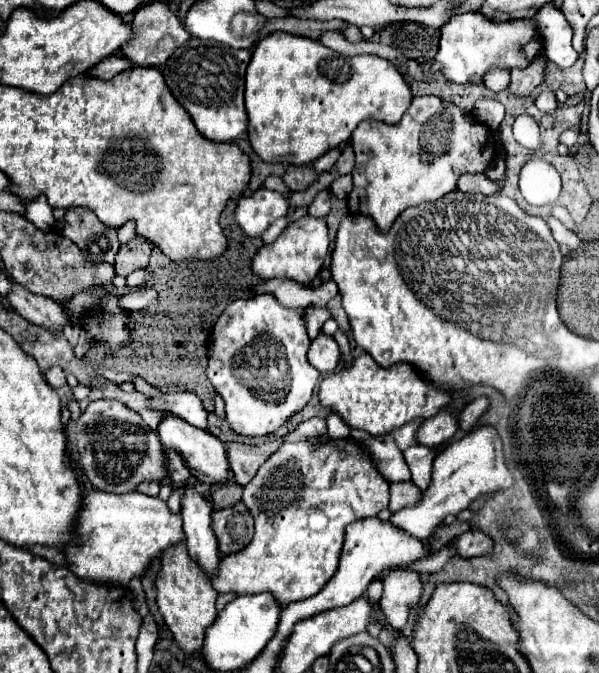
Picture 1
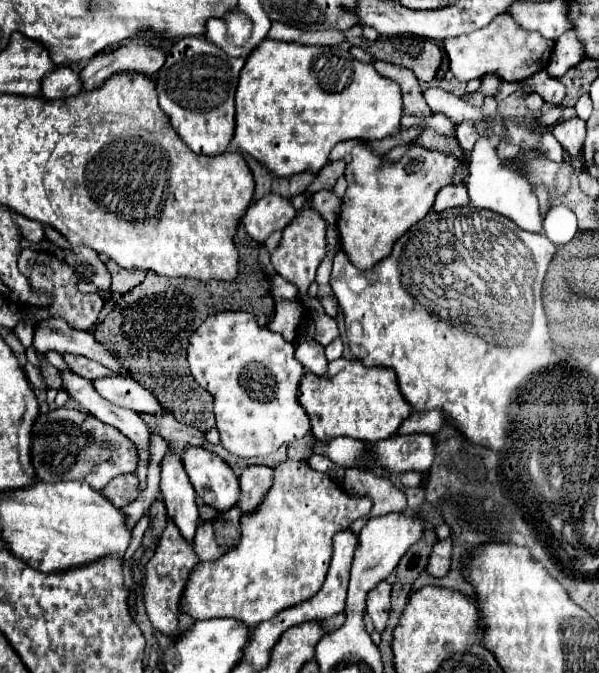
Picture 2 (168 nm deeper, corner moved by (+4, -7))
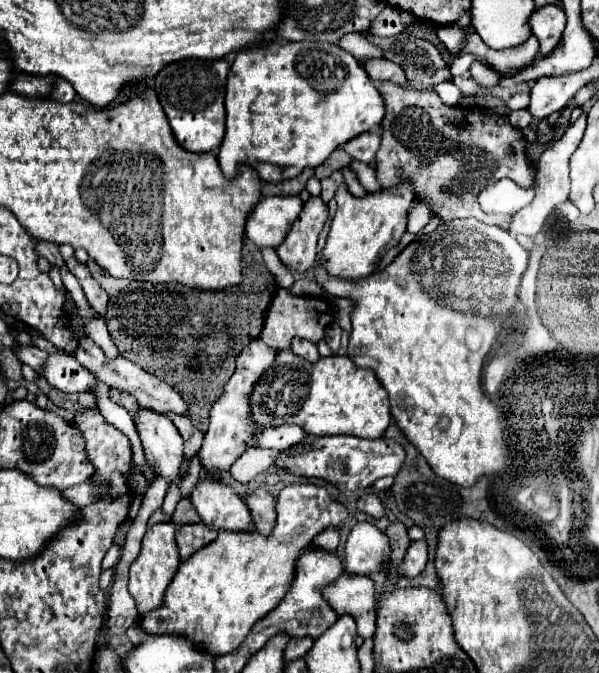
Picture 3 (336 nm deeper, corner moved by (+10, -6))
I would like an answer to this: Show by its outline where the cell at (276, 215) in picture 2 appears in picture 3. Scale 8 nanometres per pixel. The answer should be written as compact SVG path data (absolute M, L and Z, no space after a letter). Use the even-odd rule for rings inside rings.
M264 196L248 214L246 238L258 248L276 248L302 210L298 196Z

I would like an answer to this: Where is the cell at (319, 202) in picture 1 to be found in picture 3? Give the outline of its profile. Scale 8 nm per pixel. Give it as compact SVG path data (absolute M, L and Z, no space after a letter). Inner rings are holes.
M334 172L330 178L326 178L326 180L322 180L322 194L320 194L320 198L324 200L324 202L330 202L332 198L334 198L334 192L336 192L336 188L342 184L342 174L340 172Z

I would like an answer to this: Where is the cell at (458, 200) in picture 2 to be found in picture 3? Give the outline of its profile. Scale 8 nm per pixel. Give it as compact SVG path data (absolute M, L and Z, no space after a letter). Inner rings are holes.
M416 202L408 214L408 232L418 234L434 216L434 210L428 202Z

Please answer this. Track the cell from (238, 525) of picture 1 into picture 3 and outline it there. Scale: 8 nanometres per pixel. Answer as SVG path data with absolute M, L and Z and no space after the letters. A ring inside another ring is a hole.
M202 522L180 526L176 530L176 542L178 542L178 548L180 548L180 558L188 560L194 552L198 552L200 548L214 542L216 536L218 536L218 530L202 524Z

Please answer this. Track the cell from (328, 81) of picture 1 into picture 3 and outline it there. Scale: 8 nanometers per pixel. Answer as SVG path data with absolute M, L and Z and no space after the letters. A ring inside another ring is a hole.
M272 40L262 46L240 50L230 66L226 86L226 134L220 144L218 162L226 176L234 176L236 166L248 162L266 182L288 180L306 166L320 166L342 142L364 132L380 130L384 114L384 98L364 66L338 44Z

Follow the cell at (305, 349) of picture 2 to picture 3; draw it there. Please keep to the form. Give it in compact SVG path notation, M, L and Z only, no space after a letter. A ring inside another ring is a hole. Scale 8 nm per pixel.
M294 338L294 340L292 340L292 352L294 352L296 356L306 358L308 362L318 362L318 358L320 358L316 344L310 342L310 340L302 340L302 338Z

